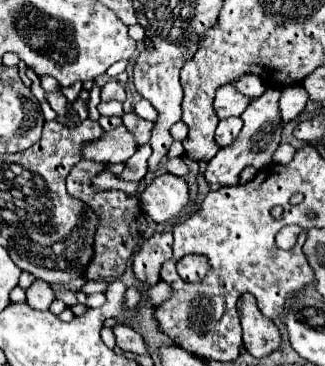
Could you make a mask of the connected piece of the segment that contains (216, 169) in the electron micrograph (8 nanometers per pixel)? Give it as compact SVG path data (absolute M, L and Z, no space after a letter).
M265 92L263 96L259 96L255 102L251 102L247 106L247 110L241 114L245 126L243 132L239 134L239 140L235 140L235 144L221 148L217 152L215 158L209 160L207 164L207 172L205 178L209 184L227 184L227 186L235 186L239 184L239 174L245 166L253 166L257 170L265 168L267 164L271 164L271 158L275 154L275 150L279 148L281 142L281 132L283 132L283 120L281 120L281 110L279 110L279 94L273 92Z

